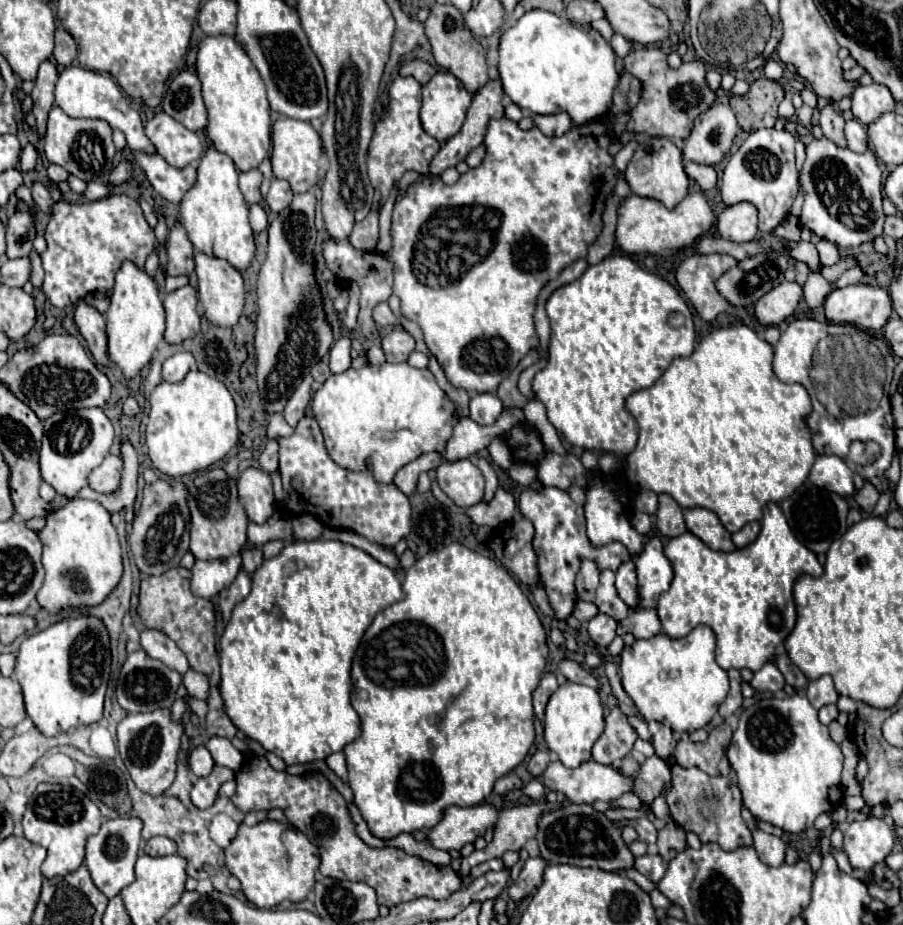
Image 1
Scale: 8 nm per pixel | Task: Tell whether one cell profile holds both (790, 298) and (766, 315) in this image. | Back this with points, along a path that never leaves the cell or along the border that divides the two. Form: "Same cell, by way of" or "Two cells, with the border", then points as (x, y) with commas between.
Same cell, by way of (778, 311)

